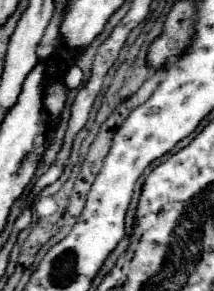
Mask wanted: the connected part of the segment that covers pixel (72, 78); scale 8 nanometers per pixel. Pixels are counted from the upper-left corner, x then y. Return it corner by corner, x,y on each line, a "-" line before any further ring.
72,65
68,69
64,78
65,86
69,90
77,89
81,86
83,77
84,75
82,70
78,66

